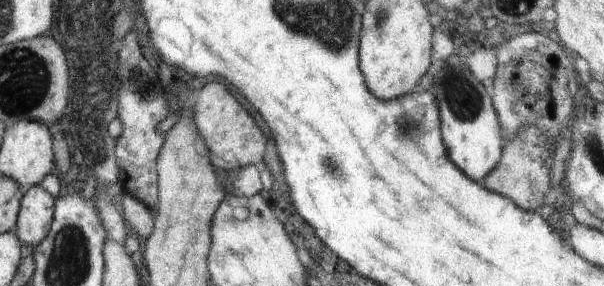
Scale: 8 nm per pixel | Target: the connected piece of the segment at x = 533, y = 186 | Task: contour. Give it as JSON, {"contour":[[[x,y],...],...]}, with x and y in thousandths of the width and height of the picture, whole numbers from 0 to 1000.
{"contour":[[[871,434],[844,493],[836,497],[825,577],[798,633],[801,654],[846,696],[866,734],[902,741],[901,689],[914,654],[911,591],[917,542],[916,500],[907,493],[891,441]]]}

